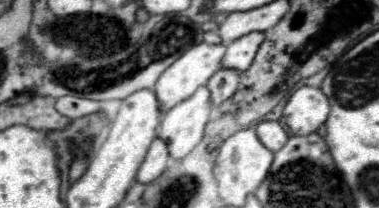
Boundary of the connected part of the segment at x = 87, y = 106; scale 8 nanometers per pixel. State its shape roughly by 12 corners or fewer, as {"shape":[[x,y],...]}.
{"shape":[[60,97],[56,109],[80,119],[100,111],[98,101]]}

